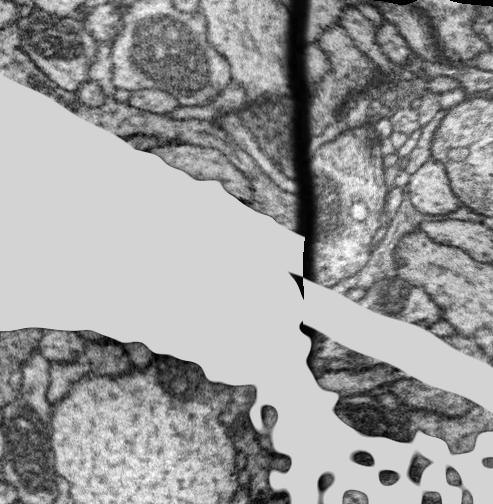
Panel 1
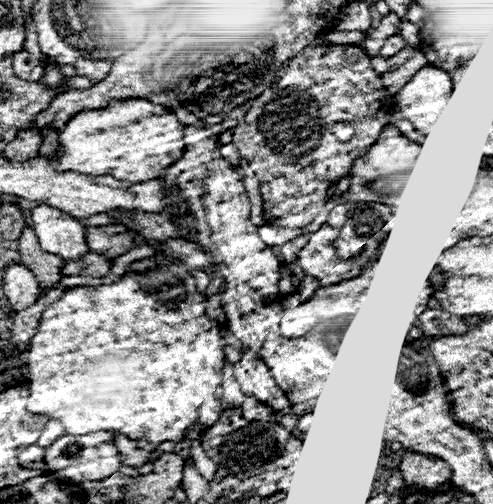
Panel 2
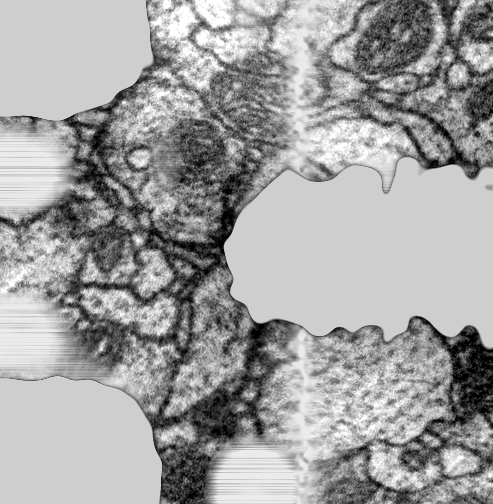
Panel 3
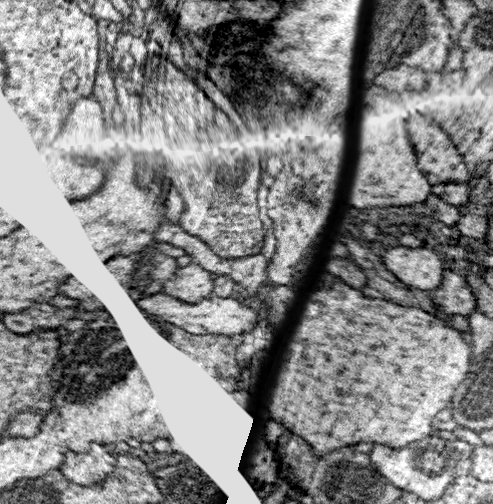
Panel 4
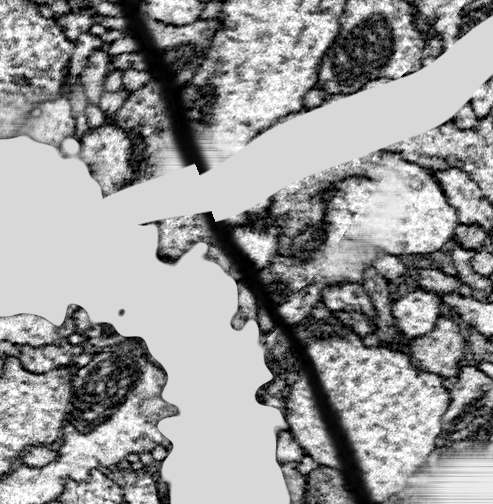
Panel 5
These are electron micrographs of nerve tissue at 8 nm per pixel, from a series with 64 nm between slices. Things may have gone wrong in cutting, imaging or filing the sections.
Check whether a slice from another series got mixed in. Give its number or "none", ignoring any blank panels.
none

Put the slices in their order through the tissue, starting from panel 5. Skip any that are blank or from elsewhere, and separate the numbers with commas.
5, 4, 1, 3, 2

